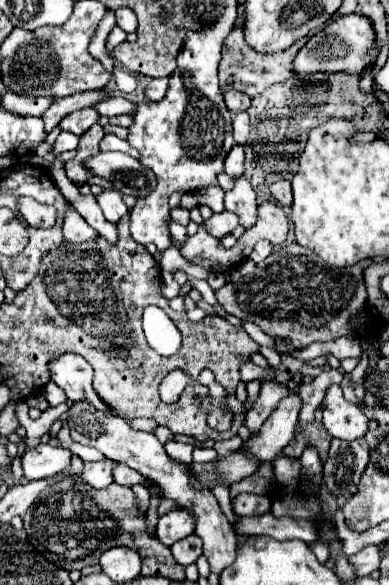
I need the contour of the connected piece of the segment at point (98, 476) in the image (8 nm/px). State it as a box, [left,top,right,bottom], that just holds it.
[73,462,113,488]

